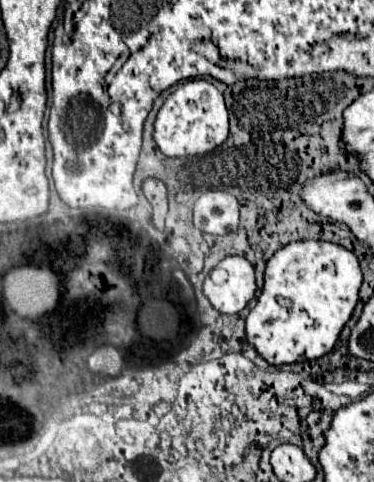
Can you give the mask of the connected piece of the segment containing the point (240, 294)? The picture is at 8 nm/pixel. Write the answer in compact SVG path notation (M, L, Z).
M225 257L203 283L209 303L225 315L235 315L255 297L255 271L245 257Z

